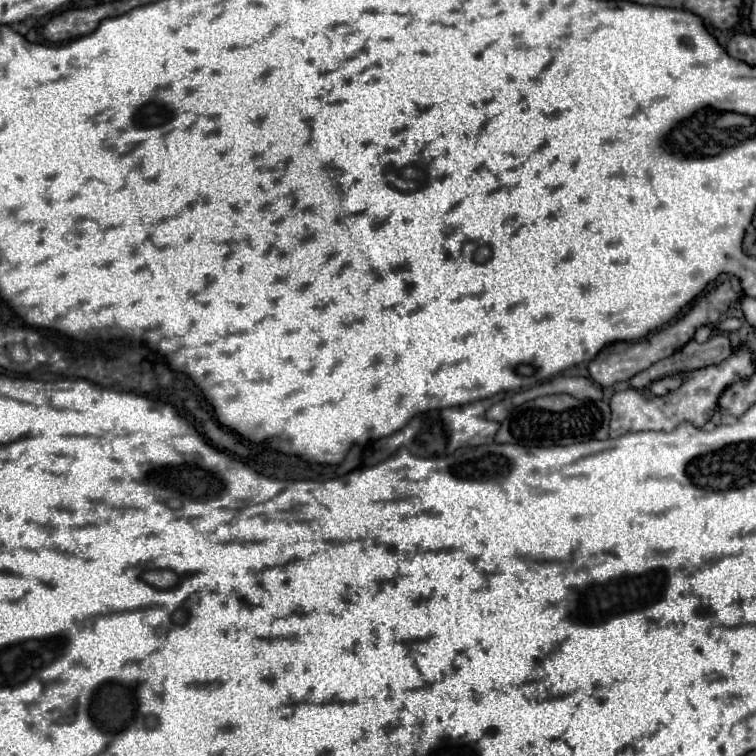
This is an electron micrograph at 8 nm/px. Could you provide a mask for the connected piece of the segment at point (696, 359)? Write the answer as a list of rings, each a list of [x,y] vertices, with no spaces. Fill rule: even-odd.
[[[711,338],[703,344],[691,340],[673,356],[659,360],[651,368],[635,374],[629,380],[629,384],[637,390],[645,390],[645,388],[649,388],[651,382],[655,382],[659,378],[665,378],[675,372],[691,372],[697,368],[719,364],[725,358],[729,358],[731,354],[733,354],[733,346],[731,346],[729,338]]]

